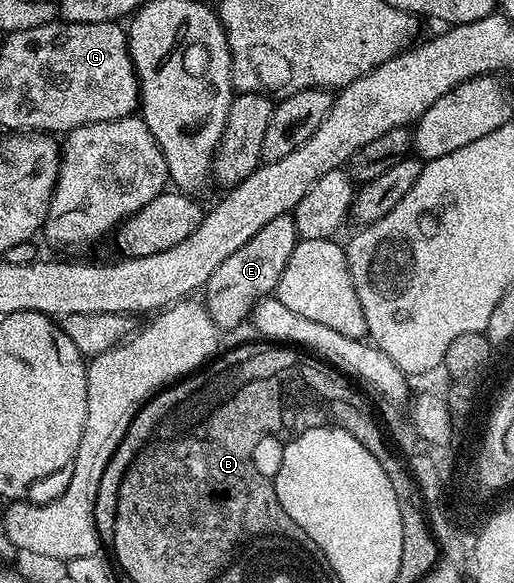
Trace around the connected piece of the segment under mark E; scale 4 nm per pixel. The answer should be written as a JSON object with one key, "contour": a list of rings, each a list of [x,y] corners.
{"contour":[[[282,214],[277,216],[277,220],[269,220],[253,240],[241,244],[241,248],[237,248],[237,252],[233,252],[233,256],[220,264],[213,276],[209,276],[205,305],[220,331],[227,332],[242,322],[246,323],[255,305],[278,287],[281,272],[285,264],[289,264],[289,256],[298,241],[300,236],[295,231],[294,217]]]}

